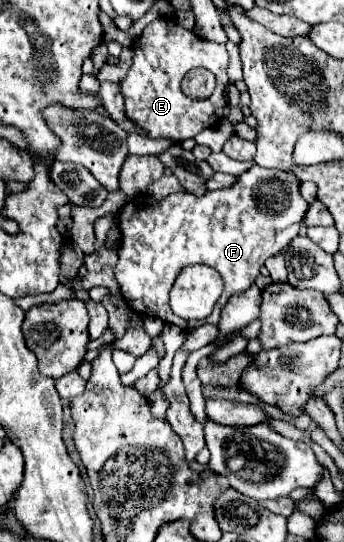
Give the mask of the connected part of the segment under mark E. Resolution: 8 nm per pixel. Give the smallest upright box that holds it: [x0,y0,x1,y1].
[121,20,229,142]

